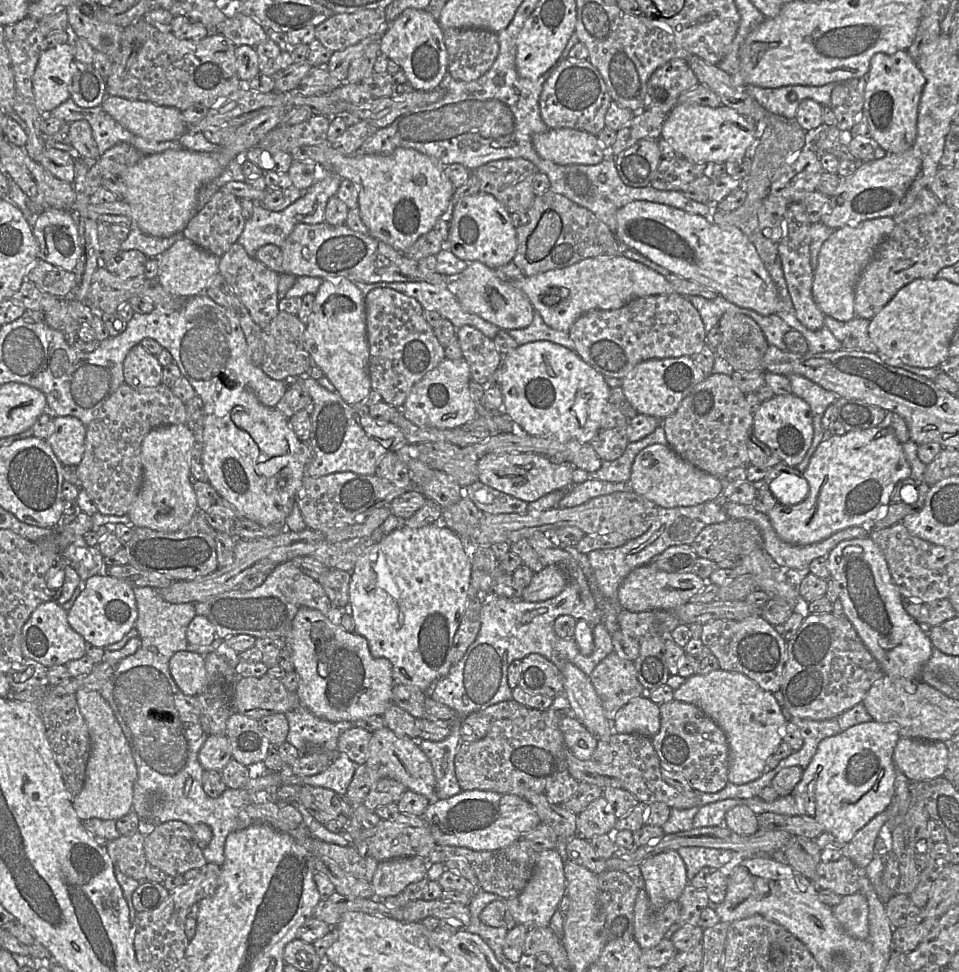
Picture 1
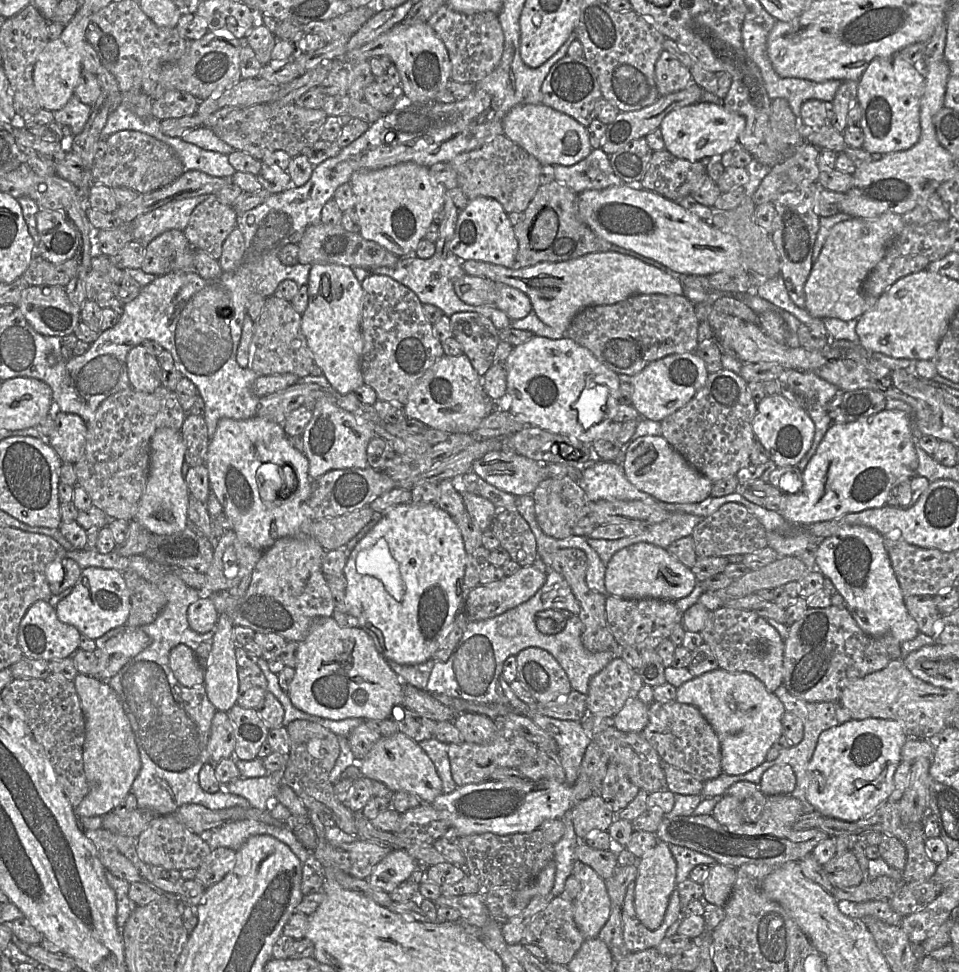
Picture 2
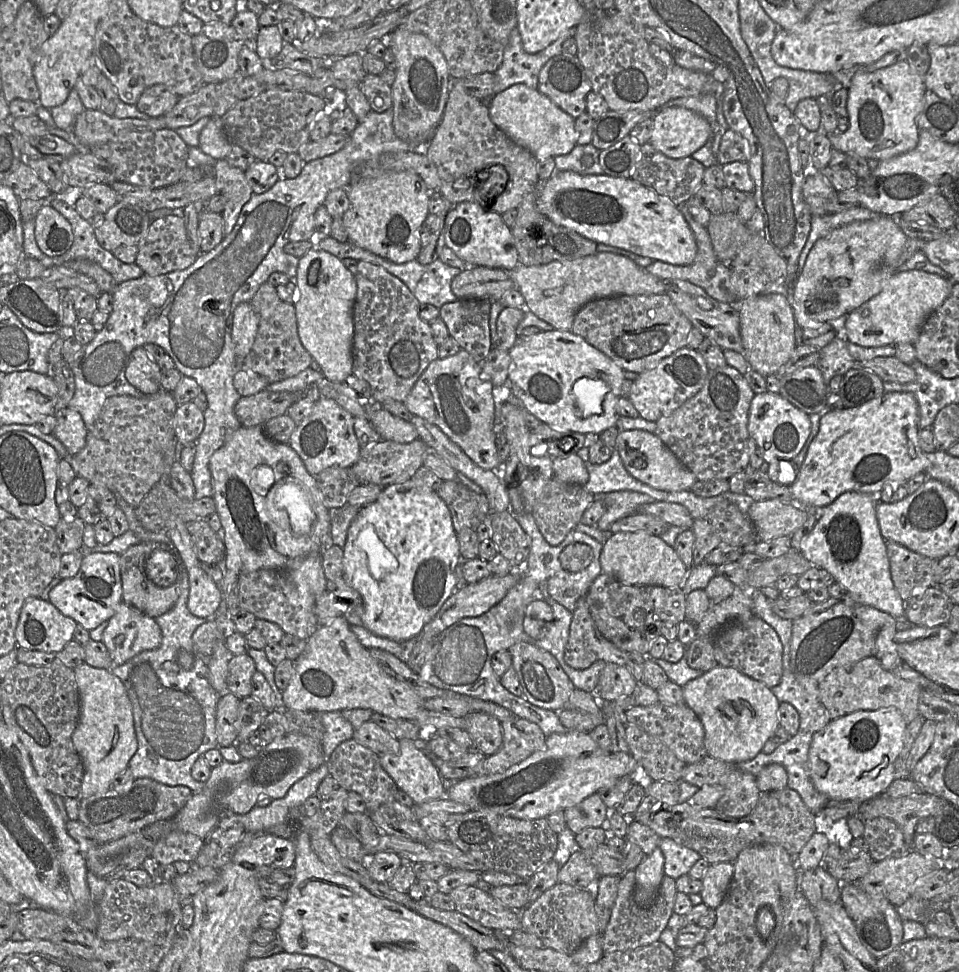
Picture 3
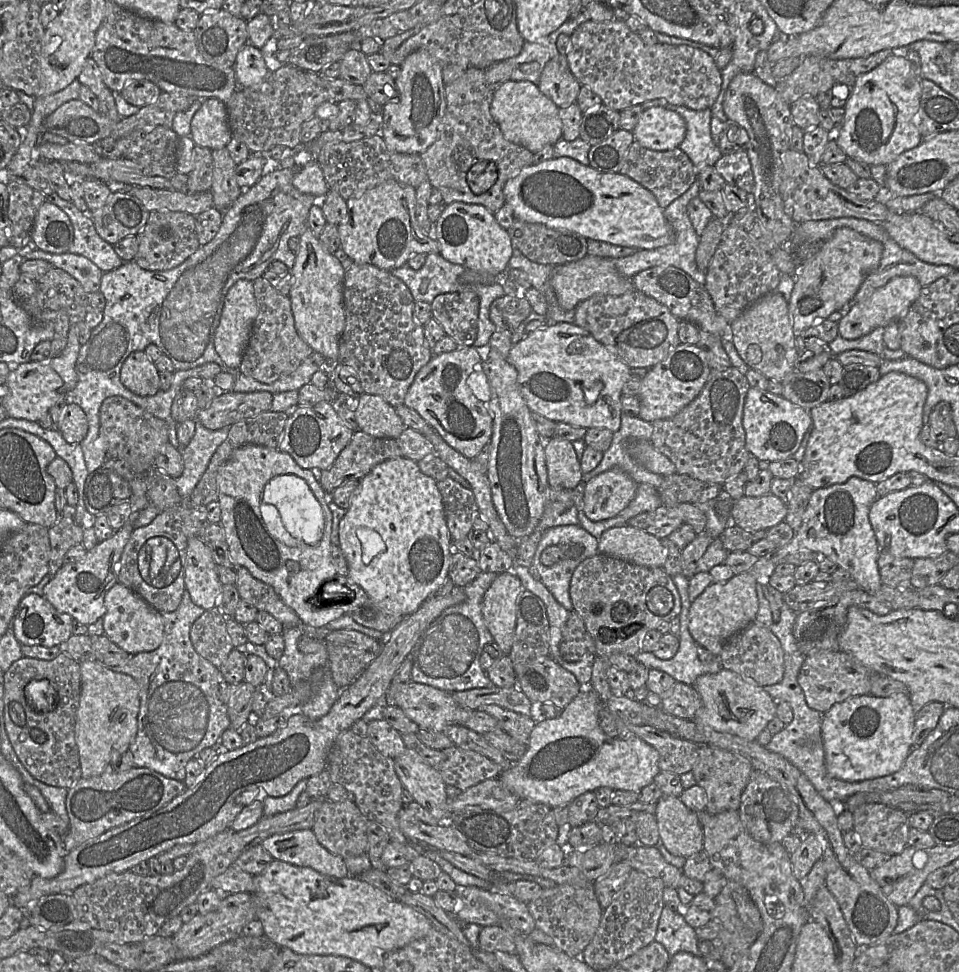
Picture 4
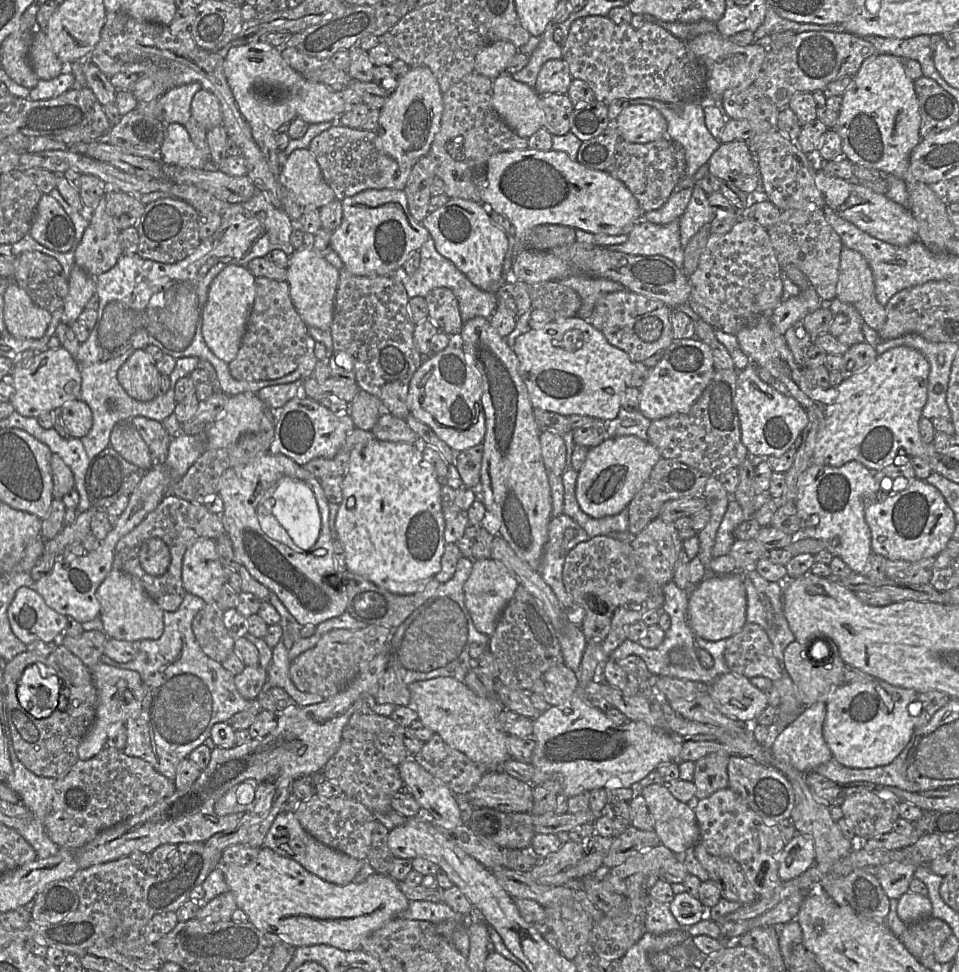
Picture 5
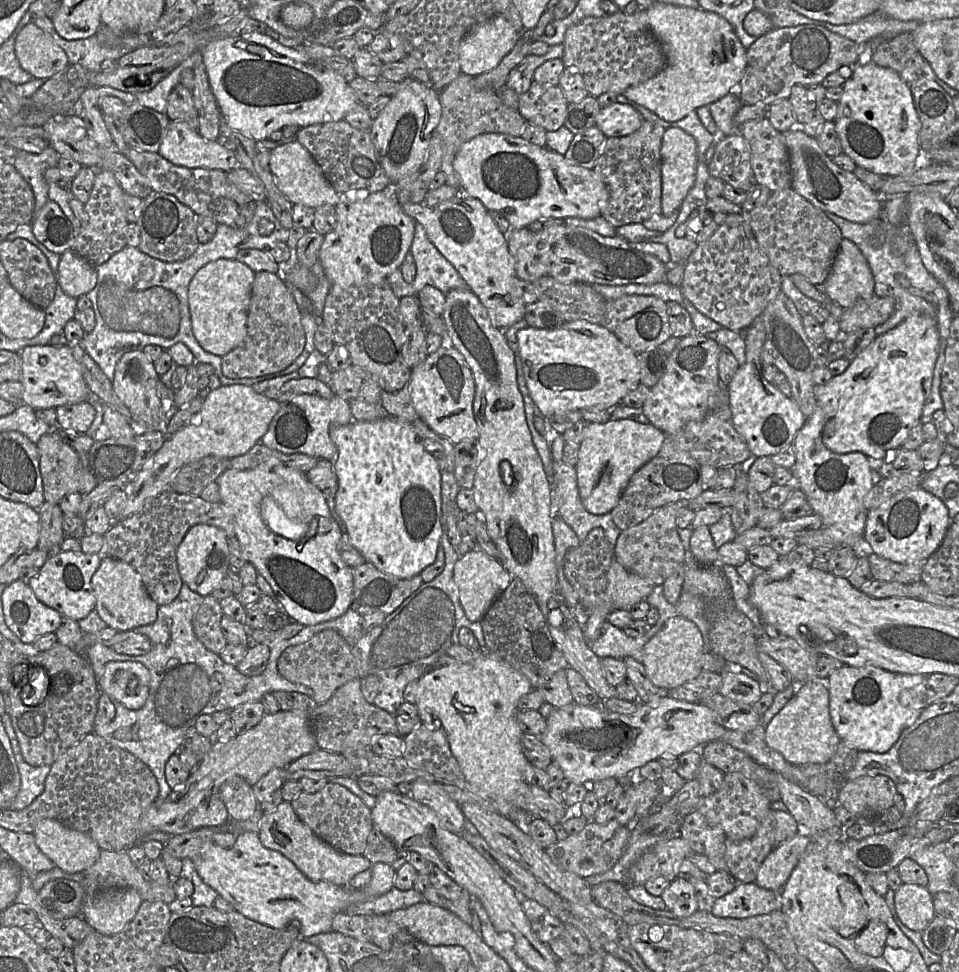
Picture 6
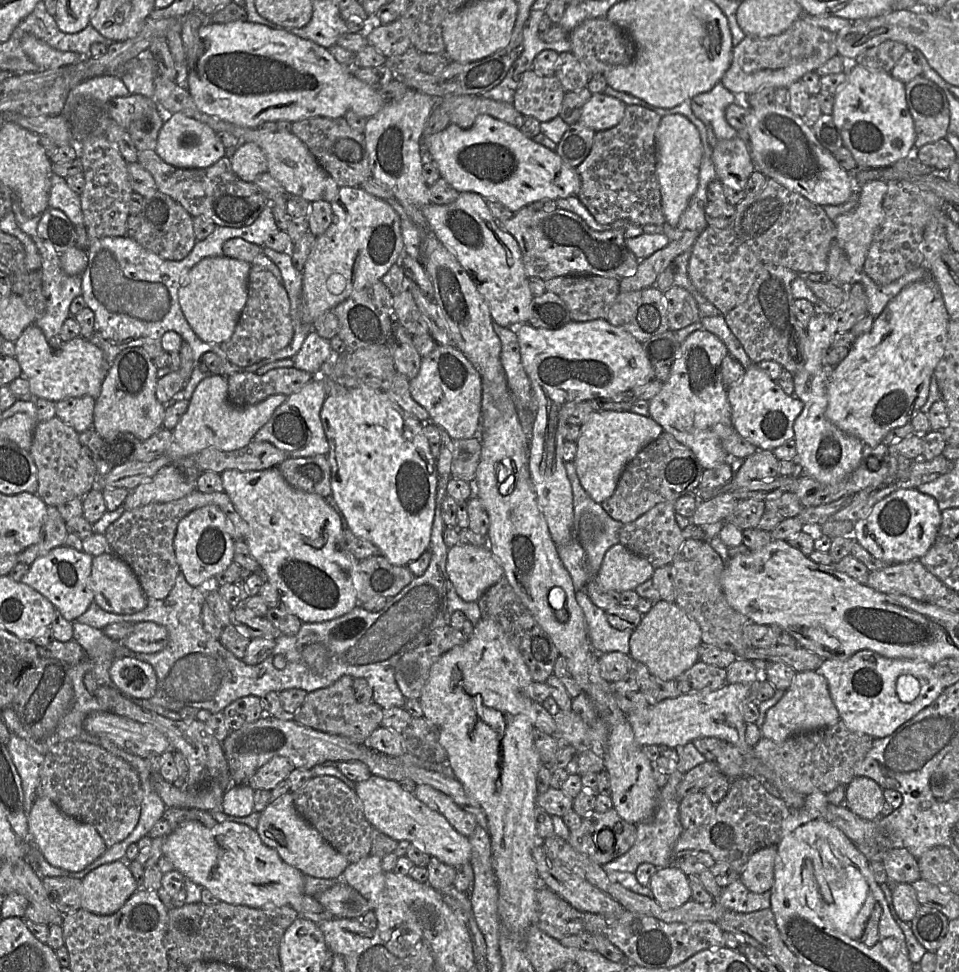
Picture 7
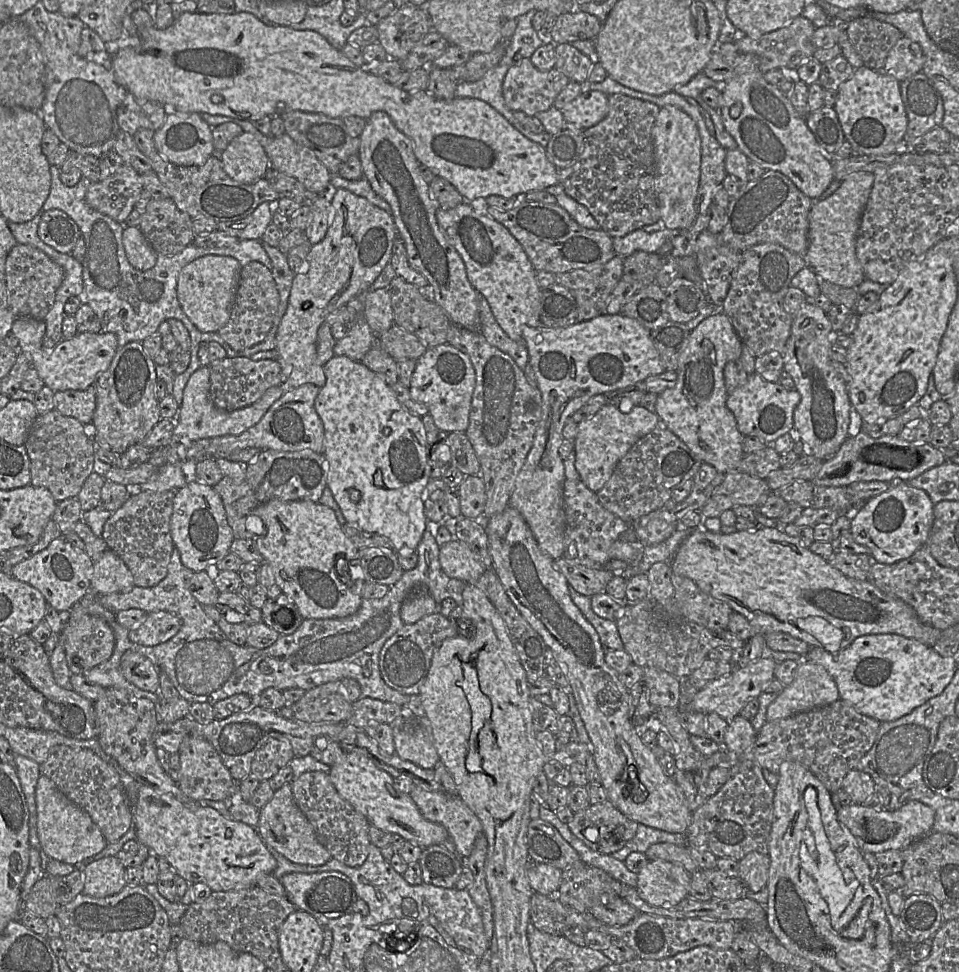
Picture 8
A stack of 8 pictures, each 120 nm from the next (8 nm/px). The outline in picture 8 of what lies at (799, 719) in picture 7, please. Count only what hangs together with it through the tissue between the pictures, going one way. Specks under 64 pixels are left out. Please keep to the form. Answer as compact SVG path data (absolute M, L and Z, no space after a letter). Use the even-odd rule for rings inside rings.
M806 660L798 663L795 680L767 708L767 721L790 717L837 701L839 690L827 670Z

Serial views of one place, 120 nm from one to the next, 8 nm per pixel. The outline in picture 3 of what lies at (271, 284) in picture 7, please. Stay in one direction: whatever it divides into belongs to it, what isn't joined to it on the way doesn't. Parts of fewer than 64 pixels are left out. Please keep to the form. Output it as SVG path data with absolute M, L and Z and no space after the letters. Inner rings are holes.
M269 281L260 286L251 304L258 317L258 328L253 345L242 361L242 367L265 377L270 384L295 376L310 367L313 358L299 338L294 305L284 302Z

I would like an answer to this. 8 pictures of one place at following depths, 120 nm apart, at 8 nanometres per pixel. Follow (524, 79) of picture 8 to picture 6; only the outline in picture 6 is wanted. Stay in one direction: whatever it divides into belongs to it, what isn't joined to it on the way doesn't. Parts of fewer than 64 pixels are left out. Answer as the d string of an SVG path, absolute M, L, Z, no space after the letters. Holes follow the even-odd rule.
M533 80L527 92L519 95L518 112L531 123L546 131L564 125L568 102L558 85L540 84Z

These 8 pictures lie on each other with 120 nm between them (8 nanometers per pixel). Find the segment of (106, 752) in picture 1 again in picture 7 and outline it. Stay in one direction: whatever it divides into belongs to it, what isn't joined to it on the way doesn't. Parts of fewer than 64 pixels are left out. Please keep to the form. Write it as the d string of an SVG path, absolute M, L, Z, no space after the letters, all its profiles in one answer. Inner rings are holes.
M122 657L115 660L109 675L116 688L126 696L150 699L155 694L156 673L150 664L137 658Z

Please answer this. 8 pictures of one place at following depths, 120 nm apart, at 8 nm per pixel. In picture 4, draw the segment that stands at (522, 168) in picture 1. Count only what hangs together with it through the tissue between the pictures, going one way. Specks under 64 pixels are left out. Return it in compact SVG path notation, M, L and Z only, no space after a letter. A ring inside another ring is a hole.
M469 68L463 75L445 86L445 95L446 110L439 136L420 155L428 179L432 186L441 192L446 205L454 202L479 204L494 214L505 205L504 184L522 168L534 164L534 154L508 141L494 121L490 113L494 91L486 82L486 69ZM482 161L492 161L496 164L498 178L487 192L476 195L468 185L467 174L472 166Z

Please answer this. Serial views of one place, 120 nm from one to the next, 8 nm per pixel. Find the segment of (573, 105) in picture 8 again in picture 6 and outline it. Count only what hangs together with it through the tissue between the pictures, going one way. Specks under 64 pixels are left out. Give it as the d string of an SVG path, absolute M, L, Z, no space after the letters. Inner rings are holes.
M614 102L600 109L595 126L606 137L622 137L637 131L643 120L640 112L630 105Z

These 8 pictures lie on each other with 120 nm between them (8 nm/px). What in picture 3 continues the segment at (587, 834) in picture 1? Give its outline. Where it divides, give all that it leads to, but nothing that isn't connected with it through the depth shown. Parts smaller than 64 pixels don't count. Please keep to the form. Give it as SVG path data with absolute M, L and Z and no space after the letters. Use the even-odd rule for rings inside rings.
M598 793L591 794L576 806L564 810L567 827L576 835L588 827L604 827L610 810Z

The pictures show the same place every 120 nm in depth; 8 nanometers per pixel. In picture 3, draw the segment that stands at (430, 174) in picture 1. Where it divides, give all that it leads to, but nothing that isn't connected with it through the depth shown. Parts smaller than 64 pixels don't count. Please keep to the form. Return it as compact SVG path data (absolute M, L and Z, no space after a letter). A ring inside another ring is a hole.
M399 171L351 184L347 189L350 206L342 217L352 244L396 264L412 261L419 255L421 231L428 216L431 190L419 175Z

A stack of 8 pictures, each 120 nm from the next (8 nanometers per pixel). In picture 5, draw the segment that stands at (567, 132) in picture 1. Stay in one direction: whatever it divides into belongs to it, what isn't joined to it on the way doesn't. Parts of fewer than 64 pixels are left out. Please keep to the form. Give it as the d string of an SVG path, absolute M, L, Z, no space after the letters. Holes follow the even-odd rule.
M508 73L493 79L493 106L501 119L520 137L528 139L543 127L540 95Z

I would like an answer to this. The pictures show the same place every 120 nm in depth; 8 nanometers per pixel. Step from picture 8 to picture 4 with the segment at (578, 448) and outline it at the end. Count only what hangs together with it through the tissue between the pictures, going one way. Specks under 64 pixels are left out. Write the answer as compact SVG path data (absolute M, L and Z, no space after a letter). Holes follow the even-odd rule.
M608 470L582 486L582 510L593 520L616 516L633 499L638 484L619 470Z

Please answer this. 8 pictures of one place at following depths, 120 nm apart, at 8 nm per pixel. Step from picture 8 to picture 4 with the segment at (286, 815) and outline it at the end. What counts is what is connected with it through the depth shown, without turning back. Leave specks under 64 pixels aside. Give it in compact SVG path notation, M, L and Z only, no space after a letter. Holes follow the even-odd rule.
M312 830L274 834L261 844L274 859L300 867L310 867L334 878L345 878L349 875L344 858L323 847Z

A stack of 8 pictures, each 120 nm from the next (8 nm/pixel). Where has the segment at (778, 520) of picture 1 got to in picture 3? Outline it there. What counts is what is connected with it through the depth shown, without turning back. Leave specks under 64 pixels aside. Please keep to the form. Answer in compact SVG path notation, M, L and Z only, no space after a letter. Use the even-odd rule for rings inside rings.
M885 392L858 407L828 411L821 417L819 431L790 485L793 499L804 508L823 508L848 491L866 493L877 498L885 483L907 481L915 474L925 472L929 460L919 444L918 416L918 403L910 392Z

